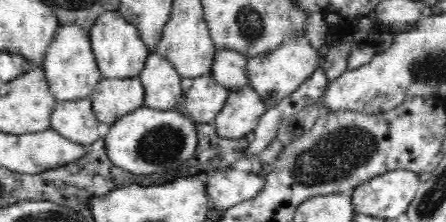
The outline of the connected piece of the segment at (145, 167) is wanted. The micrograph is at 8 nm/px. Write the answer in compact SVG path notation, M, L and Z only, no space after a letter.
M141 107L110 125L105 137L106 155L118 168L132 174L162 174L182 166L199 146L195 122L176 110Z

